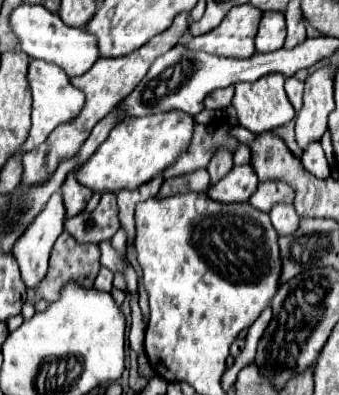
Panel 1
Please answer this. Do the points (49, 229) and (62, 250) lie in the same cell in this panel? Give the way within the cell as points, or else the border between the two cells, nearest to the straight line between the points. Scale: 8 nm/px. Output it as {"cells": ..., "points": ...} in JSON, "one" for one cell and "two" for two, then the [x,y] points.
{"cells":"two","points":[[34,290],[39,285],[40,280],[43,280],[43,277],[47,274],[53,245],[64,230]]}

